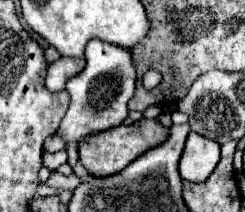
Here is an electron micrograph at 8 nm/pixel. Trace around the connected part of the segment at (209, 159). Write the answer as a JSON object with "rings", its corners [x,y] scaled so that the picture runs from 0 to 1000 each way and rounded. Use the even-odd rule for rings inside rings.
{"rings":[[[800,623],[767,632],[735,745],[735,830],[767,858],[833,858],[898,755],[898,689]]]}

